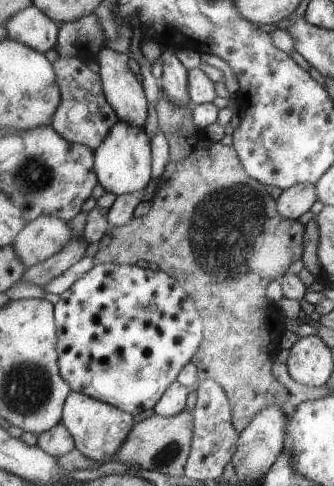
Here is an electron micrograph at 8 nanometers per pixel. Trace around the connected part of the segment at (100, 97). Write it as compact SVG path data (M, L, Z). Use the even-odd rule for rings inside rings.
M59 57L54 62L54 70L57 71L62 100L50 124L68 142L80 143L95 151L119 121L117 111L105 96L101 75L90 70L88 65L79 58Z

